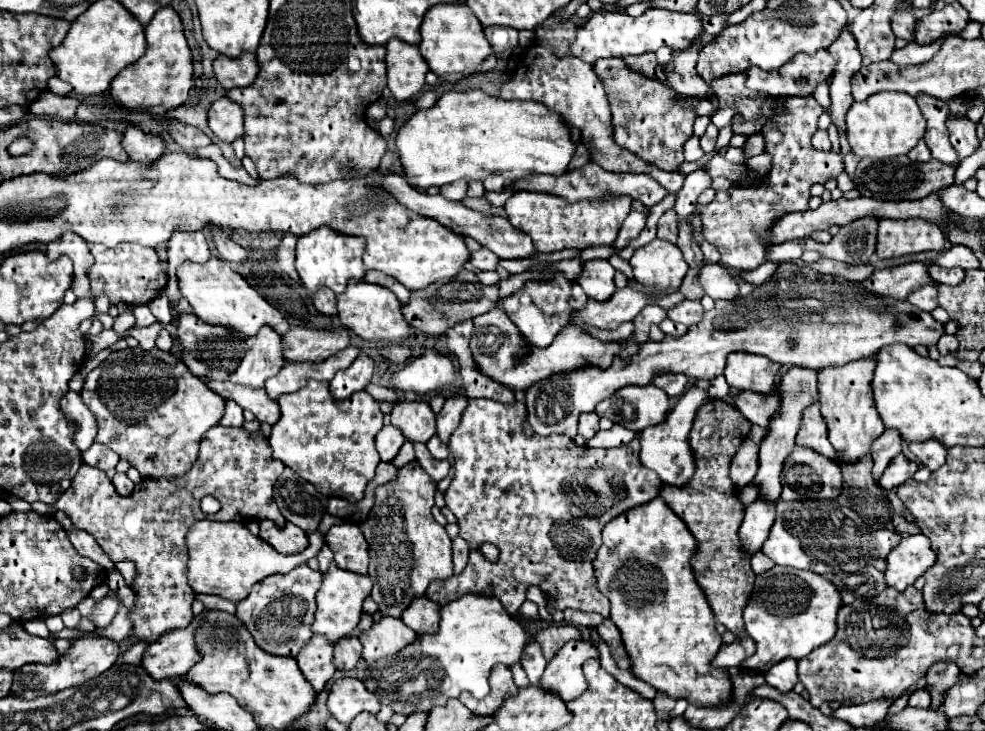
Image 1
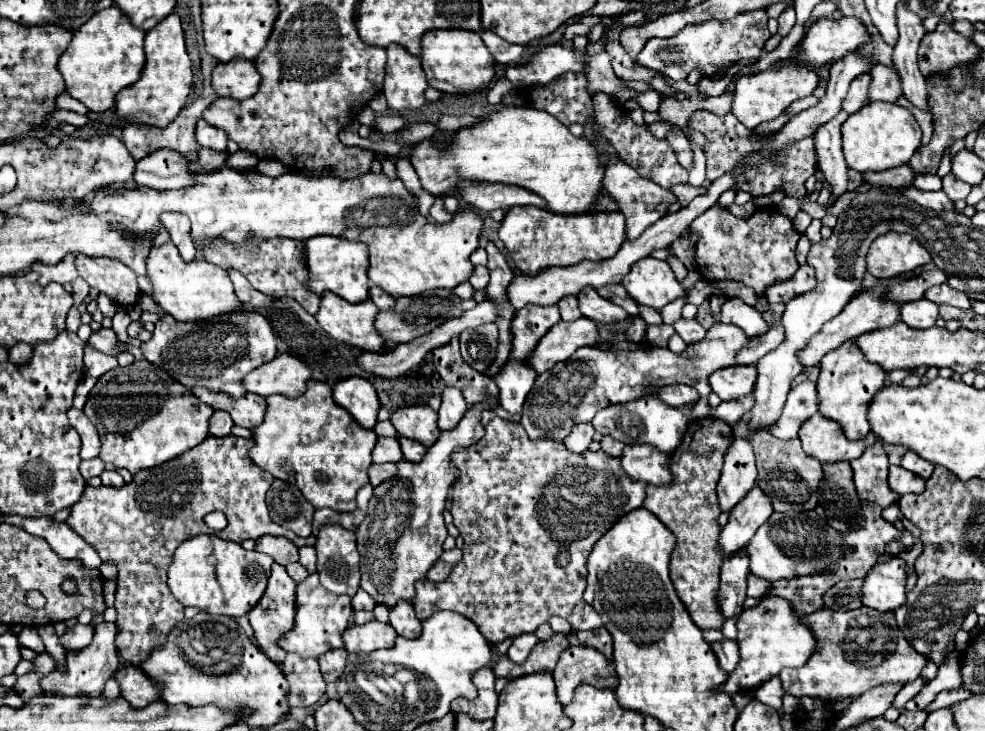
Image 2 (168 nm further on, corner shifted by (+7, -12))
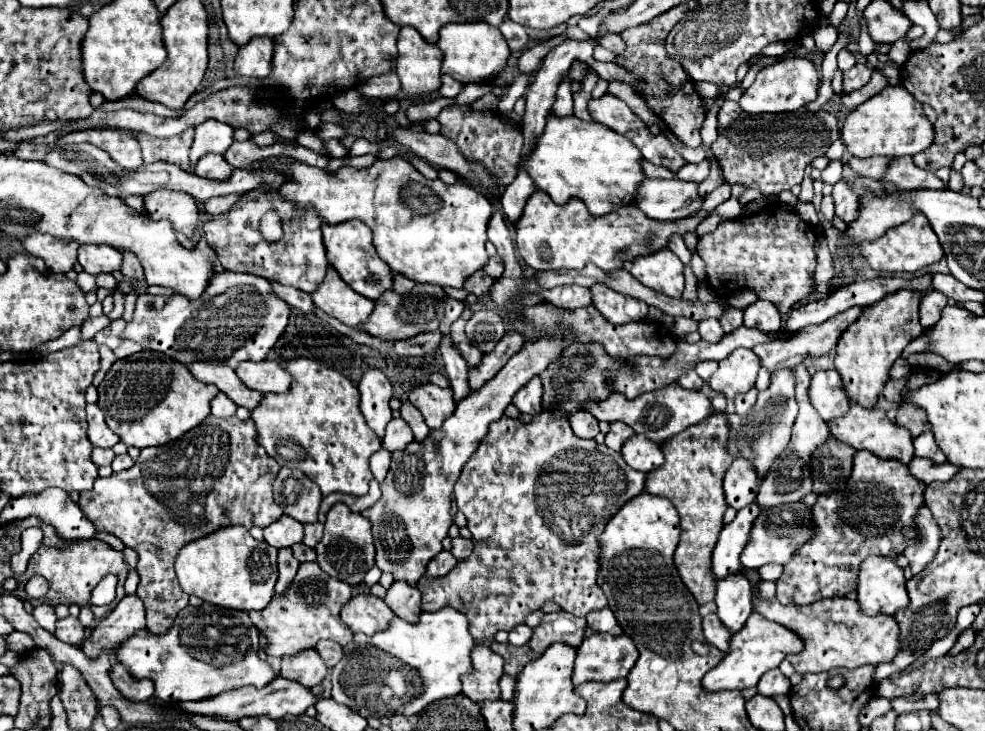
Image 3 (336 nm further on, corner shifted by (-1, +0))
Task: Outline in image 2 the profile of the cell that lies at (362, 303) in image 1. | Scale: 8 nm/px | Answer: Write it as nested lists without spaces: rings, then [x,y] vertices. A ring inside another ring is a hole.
[[[325,293],[321,297],[321,307],[319,307],[319,313],[315,315],[315,319],[337,341],[343,341],[347,345],[359,347],[363,351],[375,351],[375,353],[379,353],[379,351],[385,349],[387,341],[375,329],[375,317],[377,317],[377,313],[379,313],[379,309],[377,309],[377,305],[371,299],[365,299],[361,303],[349,303],[349,301],[343,301],[335,293]]]

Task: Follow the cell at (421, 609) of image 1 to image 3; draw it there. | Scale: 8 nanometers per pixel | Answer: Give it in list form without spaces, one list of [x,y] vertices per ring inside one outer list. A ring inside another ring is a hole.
[[[395,581],[385,597],[387,605],[391,607],[391,611],[405,619],[405,621],[417,621],[419,613],[421,613],[421,593],[417,587],[411,587],[403,581]]]

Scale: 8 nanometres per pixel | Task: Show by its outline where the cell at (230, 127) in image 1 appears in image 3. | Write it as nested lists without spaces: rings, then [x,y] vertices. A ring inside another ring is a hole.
[[[205,121],[195,127],[195,141],[189,151],[191,167],[195,169],[197,161],[205,153],[225,153],[233,143],[233,127],[219,121]]]

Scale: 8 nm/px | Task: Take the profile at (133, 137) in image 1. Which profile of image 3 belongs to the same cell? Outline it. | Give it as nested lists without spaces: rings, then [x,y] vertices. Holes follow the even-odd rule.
[[[209,153],[207,157],[199,159],[195,175],[207,177],[207,179],[229,179],[233,175],[233,167],[223,159],[223,155]]]

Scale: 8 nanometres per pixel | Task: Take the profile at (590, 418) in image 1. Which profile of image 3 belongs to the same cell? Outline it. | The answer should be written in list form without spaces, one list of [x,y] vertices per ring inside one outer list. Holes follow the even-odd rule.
[[[575,411],[571,417],[571,429],[575,435],[585,437],[585,439],[593,439],[599,433],[599,425],[595,421],[595,417],[591,417],[591,413],[583,413],[583,411]]]

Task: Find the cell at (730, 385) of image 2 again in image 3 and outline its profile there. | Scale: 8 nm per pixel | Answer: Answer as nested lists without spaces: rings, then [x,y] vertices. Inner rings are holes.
[[[735,349],[729,357],[719,361],[719,369],[711,375],[709,387],[727,395],[725,413],[735,412],[734,398],[755,385],[759,359],[751,349]]]

